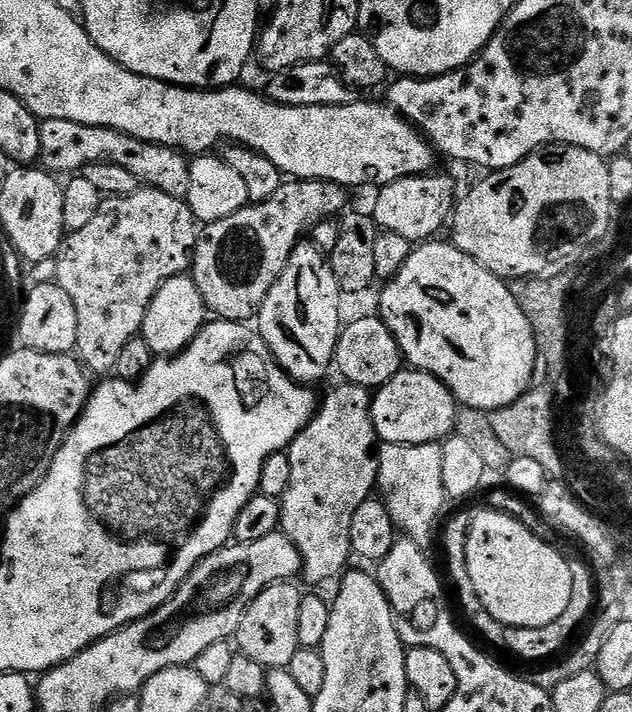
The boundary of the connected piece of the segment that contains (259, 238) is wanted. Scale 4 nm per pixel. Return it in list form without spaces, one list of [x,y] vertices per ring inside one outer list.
[[[326,180],[284,182],[278,190],[274,190],[274,194],[270,194],[270,198],[257,204],[249,202],[234,214],[213,224],[203,225],[196,241],[190,275],[198,286],[198,294],[202,294],[205,309],[221,320],[251,321],[296,244],[320,220],[339,217],[345,211],[344,203],[348,196],[349,193],[339,184],[330,184]]]

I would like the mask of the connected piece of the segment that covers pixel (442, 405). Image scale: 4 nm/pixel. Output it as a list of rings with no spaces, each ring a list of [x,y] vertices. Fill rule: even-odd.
[[[401,370],[372,396],[372,421],[377,437],[385,444],[434,444],[443,441],[456,427],[458,401],[437,376],[419,370]]]

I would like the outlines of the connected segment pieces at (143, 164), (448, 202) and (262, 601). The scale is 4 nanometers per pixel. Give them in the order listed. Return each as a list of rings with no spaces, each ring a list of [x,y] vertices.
[[[62,118],[41,120],[39,126],[39,163],[53,174],[76,174],[88,164],[107,162],[114,166],[122,166],[122,170],[130,170],[130,174],[134,174],[134,178],[141,185],[157,188],[171,196],[183,197],[187,193],[189,161],[185,153],[174,148],[142,142],[118,130],[102,126],[82,126],[82,122],[66,122]]]
[[[425,174],[423,176],[407,176],[401,180],[395,180],[383,185],[376,196],[376,205],[370,209],[370,215],[376,222],[377,229],[402,234],[402,238],[413,242],[428,242],[440,227],[449,223],[454,211],[454,196],[452,200],[452,180],[448,176],[436,176],[437,174]]]
[[[281,582],[263,588],[254,599],[248,602],[240,617],[240,625],[234,633],[234,644],[246,658],[254,658],[266,670],[287,669],[290,658],[300,649],[298,642],[298,606],[302,595],[295,583]]]

